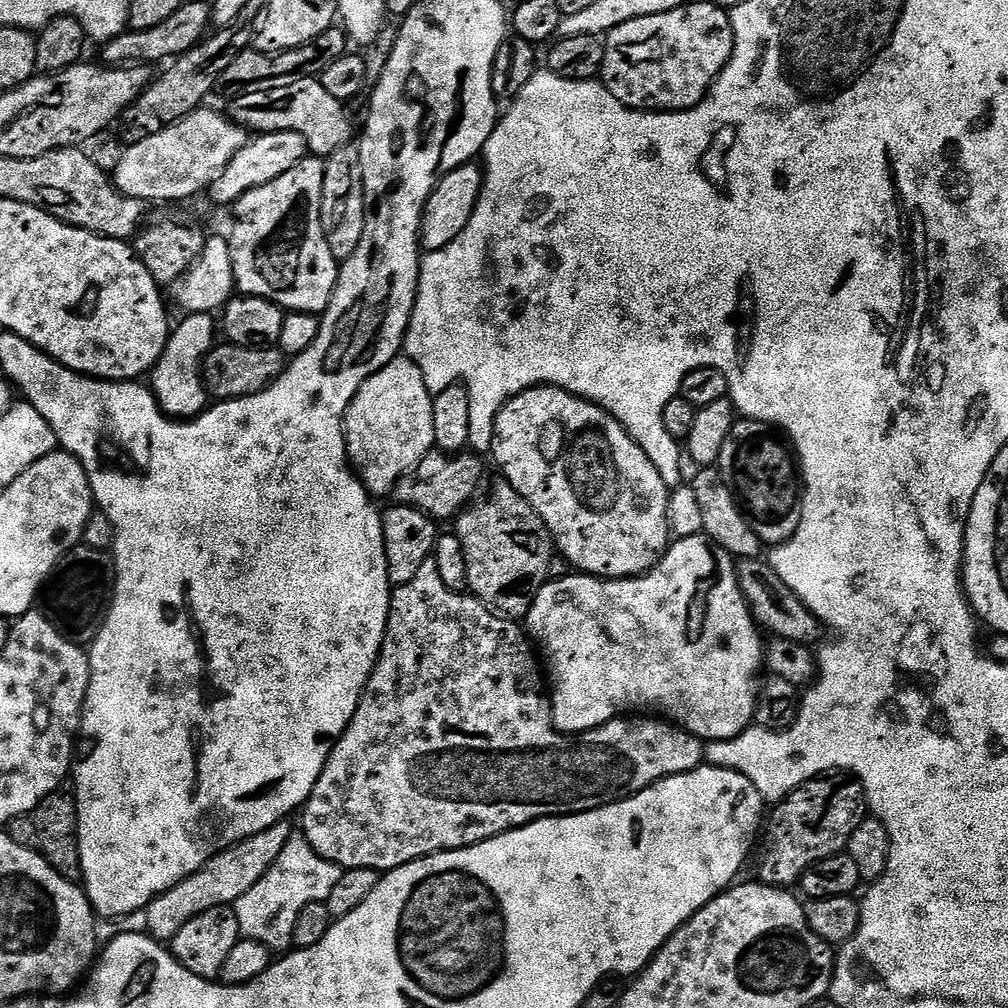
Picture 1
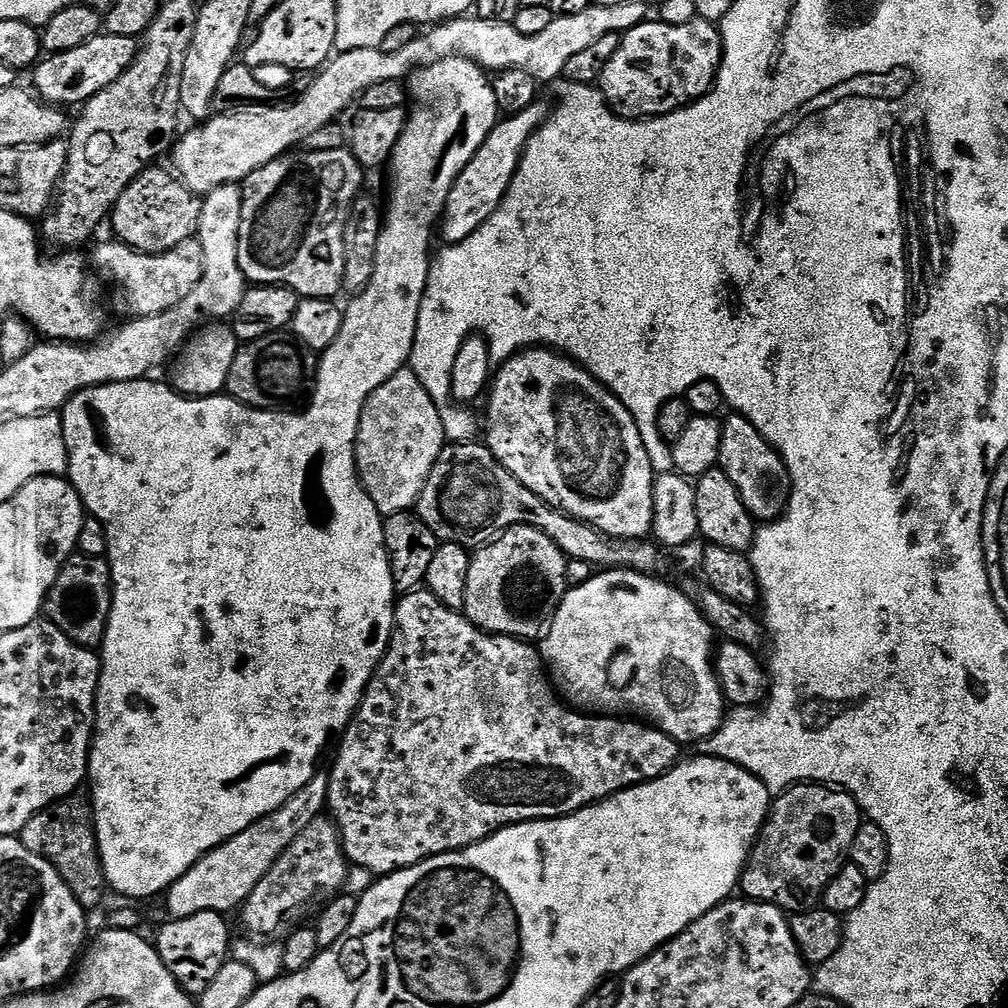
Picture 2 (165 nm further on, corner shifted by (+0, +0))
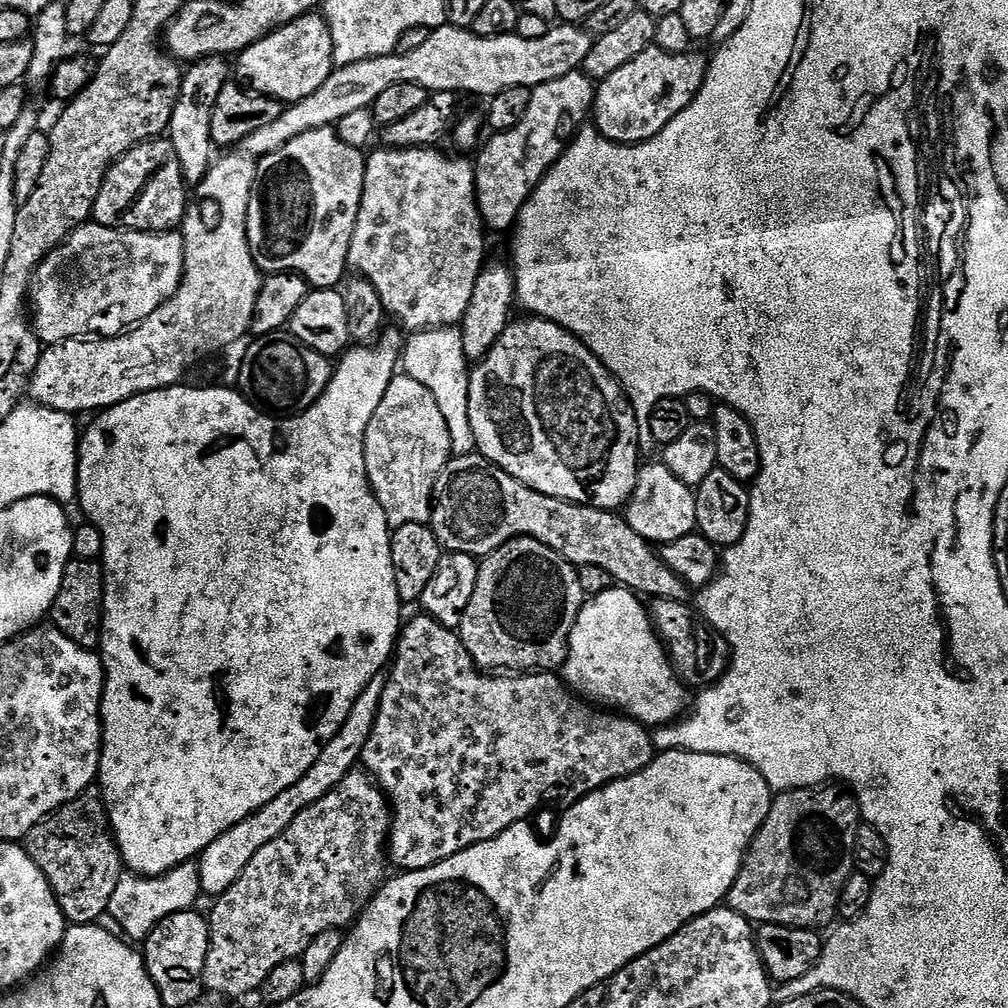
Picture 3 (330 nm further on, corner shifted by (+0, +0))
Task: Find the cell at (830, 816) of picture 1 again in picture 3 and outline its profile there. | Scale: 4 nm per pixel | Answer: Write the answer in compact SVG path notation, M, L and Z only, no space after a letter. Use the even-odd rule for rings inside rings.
M847 787L791 788L788 792L779 793L773 799L766 822L748 846L738 878L728 891L727 907L733 908L756 926L781 924L791 928L820 930L823 924L831 925L838 916L842 886L846 886L846 878L850 878L854 871L852 847L854 834L861 823L860 806Z

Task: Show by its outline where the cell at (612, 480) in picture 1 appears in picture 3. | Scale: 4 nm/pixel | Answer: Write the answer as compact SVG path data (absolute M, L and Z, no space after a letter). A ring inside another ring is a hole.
M513 319L494 350L473 368L468 380L468 412L475 451L518 478L527 488L572 504L620 510L632 498L642 457L639 426L628 394L584 343L549 320Z

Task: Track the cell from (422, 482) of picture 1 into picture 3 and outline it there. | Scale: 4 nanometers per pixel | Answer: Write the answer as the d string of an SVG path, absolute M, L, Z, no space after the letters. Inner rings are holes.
M473 450L453 455L438 474L432 495L432 533L438 538L444 552L461 552L477 558L489 556L498 546L519 536L533 536L538 542L550 546L562 558L577 566L602 566L617 585L630 588L644 598L652 600L687 601L690 589L684 580L662 562L659 551L628 525L623 515L606 508L593 508L583 504L572 504L569 500L550 498L533 488L527 488L518 478L506 474L494 462L490 462Z

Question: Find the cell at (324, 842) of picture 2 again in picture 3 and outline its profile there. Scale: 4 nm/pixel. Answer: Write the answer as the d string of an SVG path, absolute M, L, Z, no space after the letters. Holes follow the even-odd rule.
M363 770L352 771L346 778L342 778L342 782L338 782L338 786L334 786L334 790L330 790L330 794L326 794L326 798L318 798L318 802L314 802L314 806L306 806L306 810L302 810L298 814L298 818L294 818L294 822L290 822L290 826L286 826L286 830L282 830L282 834L278 834L278 838L274 838L274 842L266 842L266 846L262 846L262 850L258 850L258 854L254 854L254 858L250 858L250 862L246 866L246 870L242 870L238 882L234 882L234 886L230 886L230 890L215 897L213 904L216 905L212 908L212 916L210 915L208 957L204 967L205 989L209 993L217 992L220 996L244 996L247 992L255 993L262 986L262 982L266 982L266 974L270 974L270 970L274 970L274 966L282 966L282 962L297 959L306 950L306 946L310 946L312 939L318 934L322 934L322 930L347 929L367 908L373 896L385 883L386 837L390 829L392 829L392 809L388 798L379 784L373 782L368 773Z

